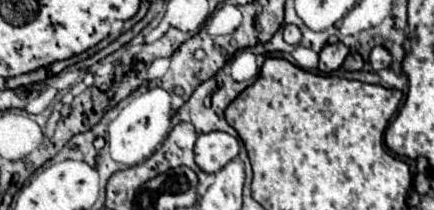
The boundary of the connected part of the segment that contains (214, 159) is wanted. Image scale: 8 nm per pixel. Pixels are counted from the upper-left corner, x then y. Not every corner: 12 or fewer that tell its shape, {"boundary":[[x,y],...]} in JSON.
{"boundary":[[225,132],[201,134],[195,162],[219,172],[239,154],[237,138]]}

